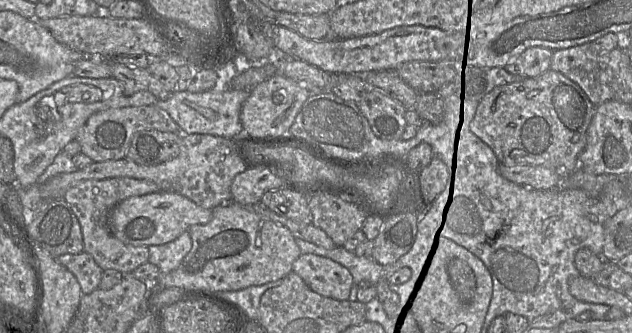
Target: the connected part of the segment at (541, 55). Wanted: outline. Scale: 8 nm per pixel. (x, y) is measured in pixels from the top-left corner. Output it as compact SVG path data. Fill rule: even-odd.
M534 47L525 50L506 64L506 70L522 78L535 77L550 70L553 50Z

